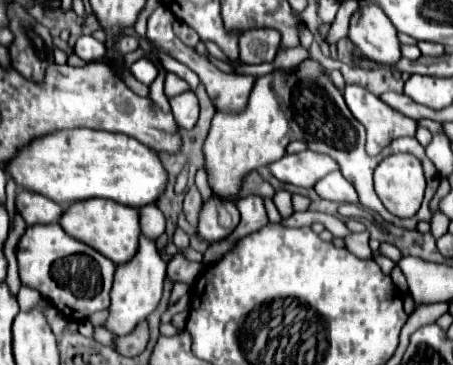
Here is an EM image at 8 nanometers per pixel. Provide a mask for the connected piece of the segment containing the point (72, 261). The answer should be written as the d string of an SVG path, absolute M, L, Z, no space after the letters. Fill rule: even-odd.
M59 224L29 226L19 240L17 262L21 282L39 290L43 298L49 298L65 318L69 314L73 322L83 322L93 312L109 308L109 292L117 266L91 246L69 236Z

